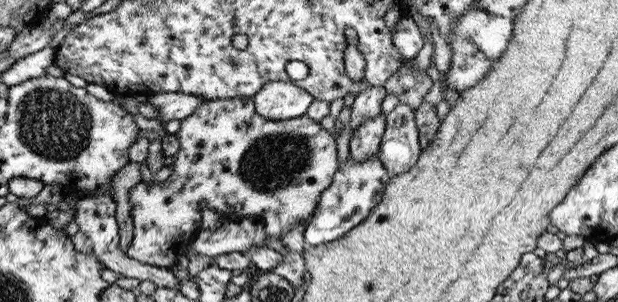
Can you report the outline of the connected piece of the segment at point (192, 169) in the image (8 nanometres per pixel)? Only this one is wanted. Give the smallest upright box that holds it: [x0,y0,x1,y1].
[126,97,339,268]

